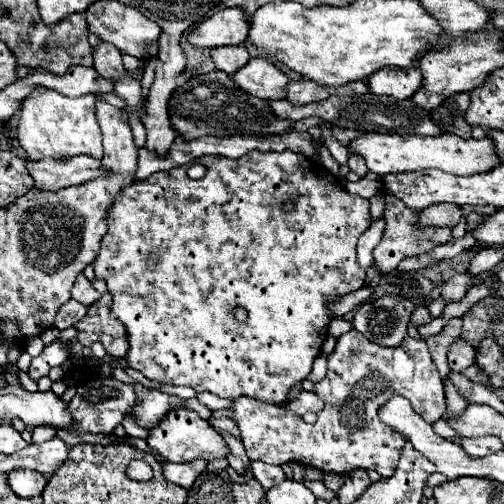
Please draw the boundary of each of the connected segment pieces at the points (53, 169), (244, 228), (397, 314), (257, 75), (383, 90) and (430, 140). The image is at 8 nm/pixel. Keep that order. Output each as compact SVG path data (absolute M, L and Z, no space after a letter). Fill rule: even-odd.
M88 155L68 157L68 161L26 161L28 173L34 179L34 187L44 191L56 191L70 185L82 185L84 181L92 181L96 177L104 177L104 169L100 169L100 161Z
M252 151L240 159L214 155L214 157L198 157L196 163L202 163L208 167L206 177L200 181L192 181L186 175L186 167L176 167L176 189L170 187L172 177L168 171L154 173L152 177L144 179L144 185L134 183L134 185L126 185L124 189L120 189L120 193L116 195L116 201L112 201L108 209L108 233L104 235L102 247L92 263L94 273L98 279L106 281L108 291L114 299L112 313L126 327L128 345L130 345L126 353L126 363L130 367L142 371L148 379L156 379L156 381L172 383L172 385L188 385L196 393L210 391L226 399L248 395L248 397L262 399L266 403L282 405L288 399L290 389L310 375L312 363L320 355L322 343L328 335L328 325L332 321L330 303L364 287L366 273L356 261L356 241L372 221L370 211L368 211L370 203L362 197L354 197L346 193L344 187L336 181L336 177L328 169L292 151L282 151L282 153ZM288 199L296 201L296 211L286 215L282 211L282 203ZM236 305L246 307L248 319L245 322L236 321L234 317Z
M384 295L358 307L352 325L370 341L396 347L408 335L408 321L416 305L400 295Z
M250 59L248 65L242 67L232 79L240 85L240 89L246 89L246 93L264 101L284 99L286 95L288 77L266 59Z
M418 59L408 69L380 69L368 77L368 89L374 95L390 95L396 99L408 99L422 85L422 73Z
M364 133L356 137L348 145L350 153L362 155L366 159L368 171L376 175L386 173L402 173L402 171L414 171L414 169L440 169L452 175L474 175L484 173L492 167L496 167L500 161L496 157L494 145L488 137L476 141L476 139L460 139L454 133L442 133L436 137L422 137L422 135L392 135L392 133Z

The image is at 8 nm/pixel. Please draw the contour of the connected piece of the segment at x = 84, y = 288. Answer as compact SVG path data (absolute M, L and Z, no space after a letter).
M80 273L78 277L76 277L76 283L74 283L74 287L72 287L72 299L76 299L76 301L80 301L82 305L92 305L94 301L98 301L100 299L100 293L92 287L92 283Z

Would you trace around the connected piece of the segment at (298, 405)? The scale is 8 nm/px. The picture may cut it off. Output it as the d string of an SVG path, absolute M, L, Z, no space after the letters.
M302 391L294 401L288 403L288 407L290 407L290 411L294 411L298 415L304 415L308 411L318 413L320 407L324 409L324 401L320 401L320 397L316 397L316 393L312 393L312 391Z

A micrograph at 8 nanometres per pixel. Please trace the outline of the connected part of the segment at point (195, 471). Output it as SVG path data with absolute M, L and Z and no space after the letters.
M196 459L192 463L172 463L172 461L166 461L162 465L162 471L164 471L164 477L170 483L176 483L176 485L188 489L196 481L196 477L204 471L204 467L206 467L204 459Z

